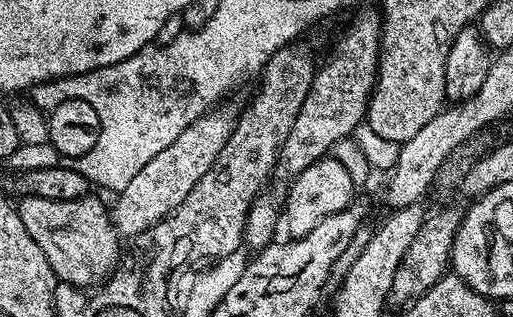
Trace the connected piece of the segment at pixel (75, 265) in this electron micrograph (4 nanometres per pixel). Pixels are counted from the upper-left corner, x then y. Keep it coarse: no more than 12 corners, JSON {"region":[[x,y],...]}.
{"region":[[20,197],[16,213],[61,282],[117,268],[109,206]]}

